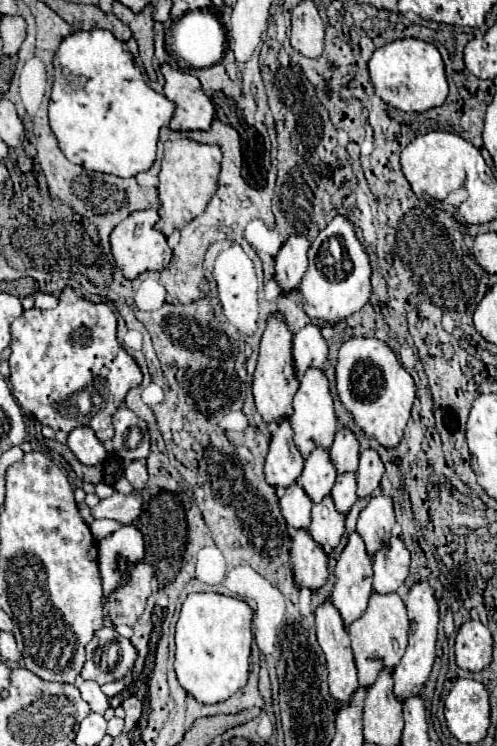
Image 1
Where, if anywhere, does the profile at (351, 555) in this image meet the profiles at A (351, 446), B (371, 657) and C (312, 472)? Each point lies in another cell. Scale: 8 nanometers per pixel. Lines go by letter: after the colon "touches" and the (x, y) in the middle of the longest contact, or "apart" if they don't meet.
A: apart
B: touches (364, 610)
C: apart

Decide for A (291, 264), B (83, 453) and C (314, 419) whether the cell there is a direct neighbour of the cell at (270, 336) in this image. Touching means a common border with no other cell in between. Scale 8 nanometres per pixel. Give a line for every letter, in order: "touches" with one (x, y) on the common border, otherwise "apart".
A: apart
B: apart
C: touches (293, 398)

